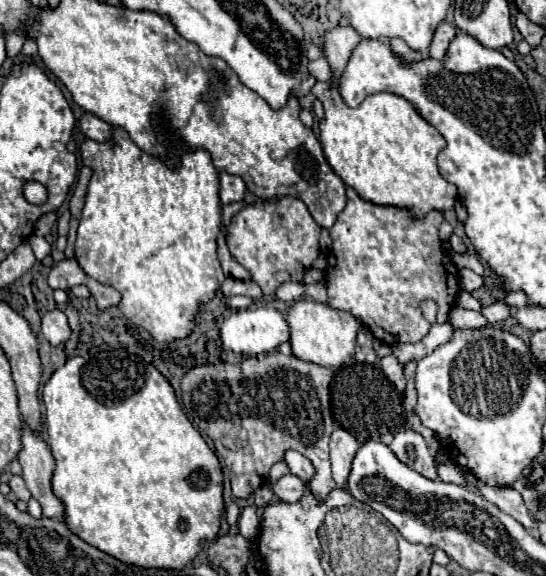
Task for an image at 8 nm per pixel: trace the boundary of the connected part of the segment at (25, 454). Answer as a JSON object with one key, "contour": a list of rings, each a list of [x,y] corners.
{"contour":[[[28,426],[22,434],[22,450],[18,460],[24,468],[22,478],[30,490],[30,494],[40,502],[44,516],[54,520],[64,520],[64,504],[52,492],[52,472],[54,458],[44,438],[34,434]]]}

